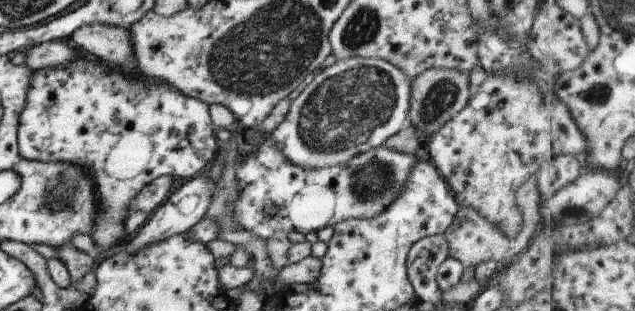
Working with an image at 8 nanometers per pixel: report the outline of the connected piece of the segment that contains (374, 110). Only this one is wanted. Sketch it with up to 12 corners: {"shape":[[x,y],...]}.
{"shape":[[336,59],[268,136],[299,168],[345,164],[406,125],[411,79]]}

